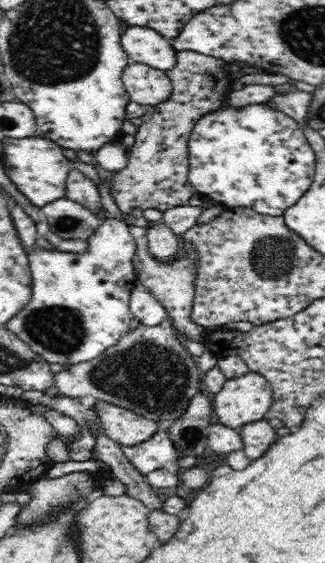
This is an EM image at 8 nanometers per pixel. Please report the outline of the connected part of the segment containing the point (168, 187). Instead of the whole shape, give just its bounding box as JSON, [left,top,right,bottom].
[98,53,232,215]

